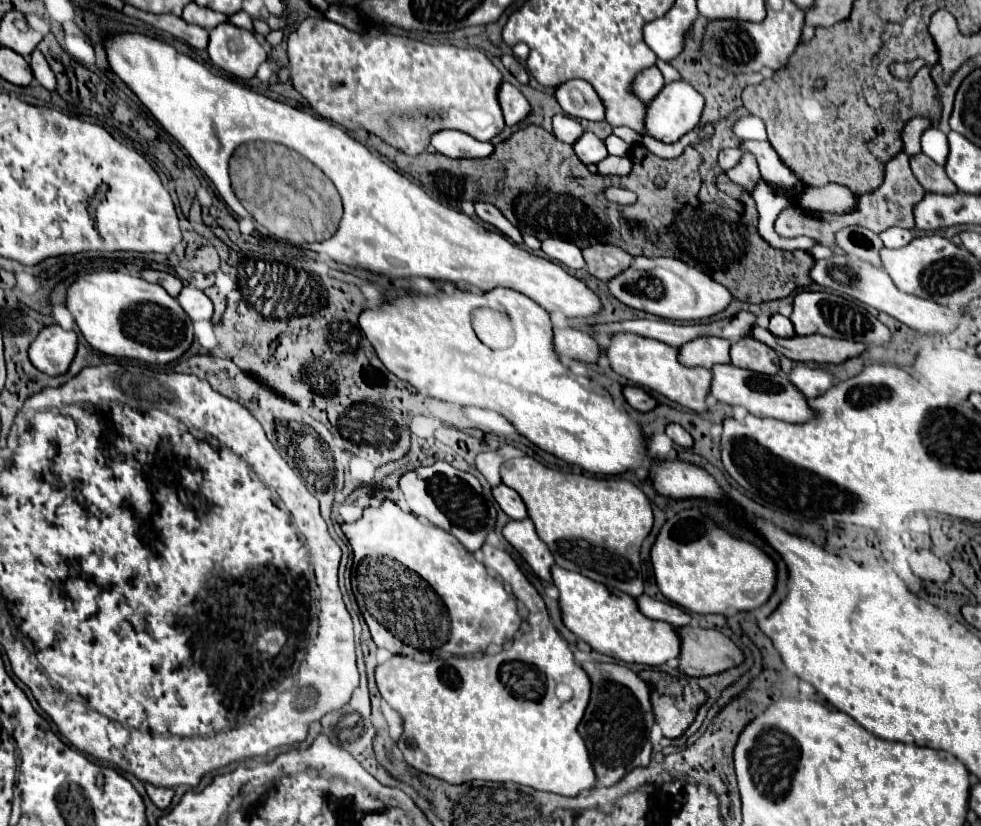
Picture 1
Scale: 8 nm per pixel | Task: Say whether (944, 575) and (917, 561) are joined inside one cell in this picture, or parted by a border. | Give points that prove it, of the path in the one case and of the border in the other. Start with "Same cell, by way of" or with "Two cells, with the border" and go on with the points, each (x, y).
Same cell, by way of (931, 563)

